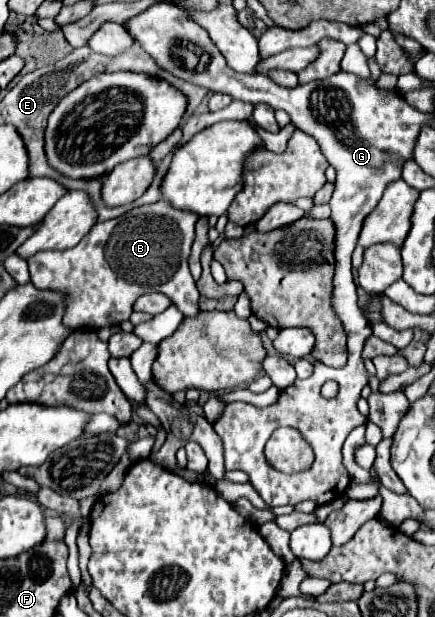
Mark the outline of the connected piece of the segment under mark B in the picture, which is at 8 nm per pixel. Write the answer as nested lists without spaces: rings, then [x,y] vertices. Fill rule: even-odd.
[[[166,200],[132,208],[120,218],[98,222],[90,230],[90,234],[70,250],[60,250],[60,252],[50,250],[30,256],[28,266],[30,266],[32,284],[40,290],[58,290],[66,294],[66,314],[64,314],[66,326],[84,326],[98,330],[104,326],[122,324],[130,318],[136,298],[148,294],[150,290],[166,294],[184,312],[184,316],[194,316],[198,314],[198,288],[188,270],[188,256],[190,256],[190,246],[194,242],[194,226],[198,218],[200,218],[198,214],[188,210],[182,212],[170,206],[170,202]]]

